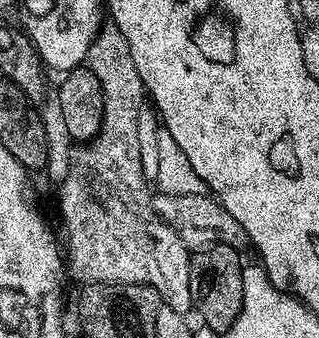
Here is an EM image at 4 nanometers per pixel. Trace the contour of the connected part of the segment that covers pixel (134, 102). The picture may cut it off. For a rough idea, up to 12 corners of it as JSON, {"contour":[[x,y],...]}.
{"contour":[[100,23],[86,65],[100,133],[60,186],[80,284],[153,286],[187,315],[189,247],[152,211],[146,91]]}

